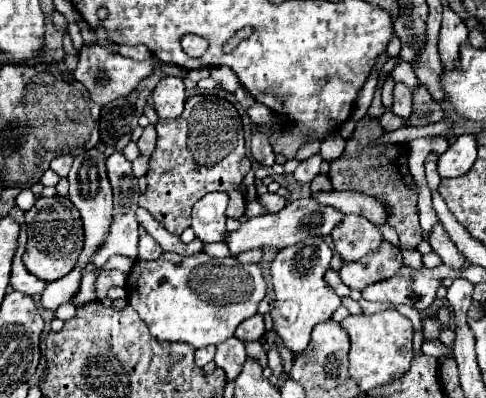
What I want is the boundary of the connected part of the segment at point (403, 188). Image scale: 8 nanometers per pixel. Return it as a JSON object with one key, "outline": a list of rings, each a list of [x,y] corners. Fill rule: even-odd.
{"outline":[[[360,119],[356,123],[356,133],[350,141],[346,141],[344,155],[330,163],[330,181],[336,191],[358,191],[364,195],[372,195],[380,199],[388,211],[390,219],[388,223],[396,229],[402,245],[406,249],[416,249],[416,245],[422,241],[422,229],[418,223],[416,213],[416,187],[414,179],[408,171],[408,157],[404,145],[382,145],[382,147],[370,147],[370,141],[384,135],[384,129],[380,127],[378,119]]]}

